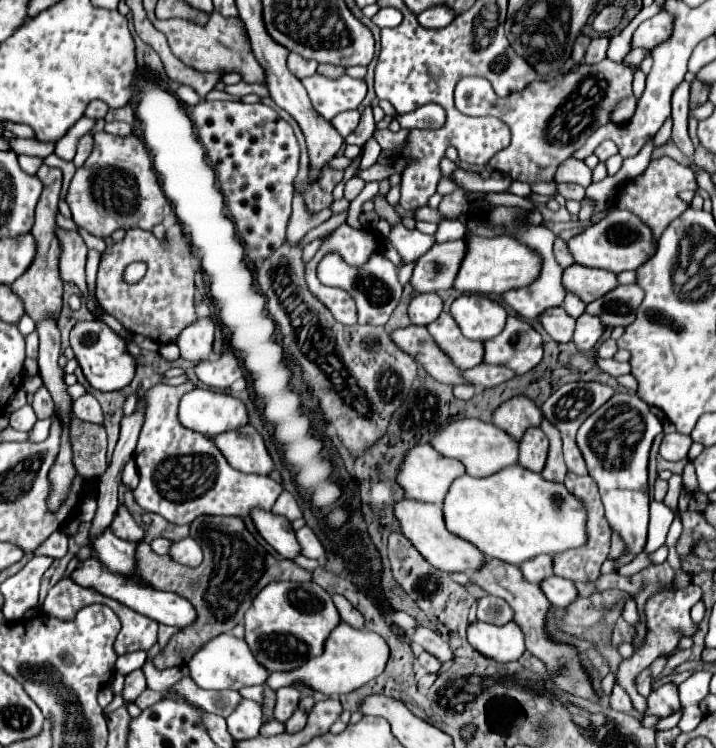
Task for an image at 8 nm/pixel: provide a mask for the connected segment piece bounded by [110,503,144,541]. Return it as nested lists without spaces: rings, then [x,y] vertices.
[[[120,503],[118,511],[116,511],[116,519],[110,525],[110,531],[116,537],[128,539],[128,541],[140,541],[144,537],[144,531],[138,527],[138,523],[134,521],[132,513],[128,511],[128,507],[124,503]]]

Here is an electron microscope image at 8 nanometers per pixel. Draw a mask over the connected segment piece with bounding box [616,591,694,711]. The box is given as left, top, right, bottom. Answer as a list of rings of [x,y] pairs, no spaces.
[[[664,591],[658,593],[656,597],[652,597],[647,601],[644,607],[646,637],[644,637],[644,645],[640,649],[636,649],[636,653],[632,655],[632,659],[622,661],[618,673],[616,673],[616,681],[628,691],[632,703],[636,709],[646,711],[648,709],[648,701],[646,697],[642,697],[636,689],[636,677],[658,657],[664,653],[672,653],[672,649],[678,645],[678,641],[682,637],[690,637],[690,609],[694,605],[694,597],[676,597],[678,593],[672,591]]]

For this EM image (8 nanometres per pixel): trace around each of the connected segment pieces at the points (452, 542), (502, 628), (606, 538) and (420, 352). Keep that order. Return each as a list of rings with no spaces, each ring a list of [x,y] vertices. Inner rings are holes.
[[[402,499],[400,503],[396,503],[394,513],[396,513],[396,519],[400,521],[402,533],[414,543],[414,547],[422,553],[422,557],[426,557],[430,565],[448,573],[466,573],[466,571],[476,573],[486,565],[486,557],[478,549],[474,549],[470,541],[464,541],[462,537],[456,537],[446,529],[444,513],[438,505],[420,503],[414,499]]]
[[[474,621],[468,625],[468,643],[482,655],[508,663],[518,661],[524,647],[524,633],[518,623],[510,621],[506,625],[492,625],[484,621]]]
[[[578,479],[578,497],[582,497],[582,501],[586,501],[586,507],[590,509],[590,521],[588,521],[588,533],[590,533],[590,541],[582,547],[582,549],[574,549],[570,553],[560,553],[554,557],[554,573],[558,577],[570,579],[574,583],[584,581],[584,583],[594,583],[600,577],[600,567],[606,561],[608,553],[610,553],[610,537],[612,537],[612,529],[606,521],[604,515],[604,505],[600,501],[598,495],[598,485],[594,479]]]
[[[408,325],[408,327],[392,331],[390,337],[398,349],[402,349],[410,357],[414,357],[422,367],[426,367],[426,371],[434,379],[450,381],[452,385],[464,383],[462,377],[458,377],[458,369],[454,369],[450,365],[450,361],[446,361],[446,355],[438,349],[438,345],[434,345],[434,341],[430,341],[426,327]]]

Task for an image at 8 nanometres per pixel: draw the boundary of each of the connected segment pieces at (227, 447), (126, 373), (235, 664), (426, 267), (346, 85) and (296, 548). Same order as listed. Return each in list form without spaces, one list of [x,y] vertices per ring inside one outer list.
[[[252,425],[222,433],[214,437],[214,443],[218,445],[226,461],[242,473],[270,475],[274,471],[274,461],[266,449],[266,443]]]
[[[82,321],[70,333],[70,345],[88,379],[98,391],[118,391],[130,385],[136,373],[136,357],[126,351],[124,339],[102,321]]]
[[[222,633],[210,639],[208,645],[204,645],[186,665],[194,683],[202,689],[242,689],[244,685],[264,685],[270,675],[270,671],[256,661],[248,643],[230,633]]]
[[[448,241],[430,247],[422,257],[416,259],[410,285],[416,293],[450,289],[462,261],[464,241]]]
[[[316,73],[302,79],[302,85],[306,87],[314,109],[326,121],[330,121],[342,111],[358,109],[358,105],[366,97],[366,81],[352,79],[348,75],[342,75],[340,79],[328,79]]]
[[[254,509],[252,513],[254,525],[258,529],[258,533],[284,557],[284,559],[294,559],[298,555],[302,555],[302,547],[296,539],[296,533],[292,529],[292,523],[286,517],[280,515],[272,515],[270,511],[260,511]]]

